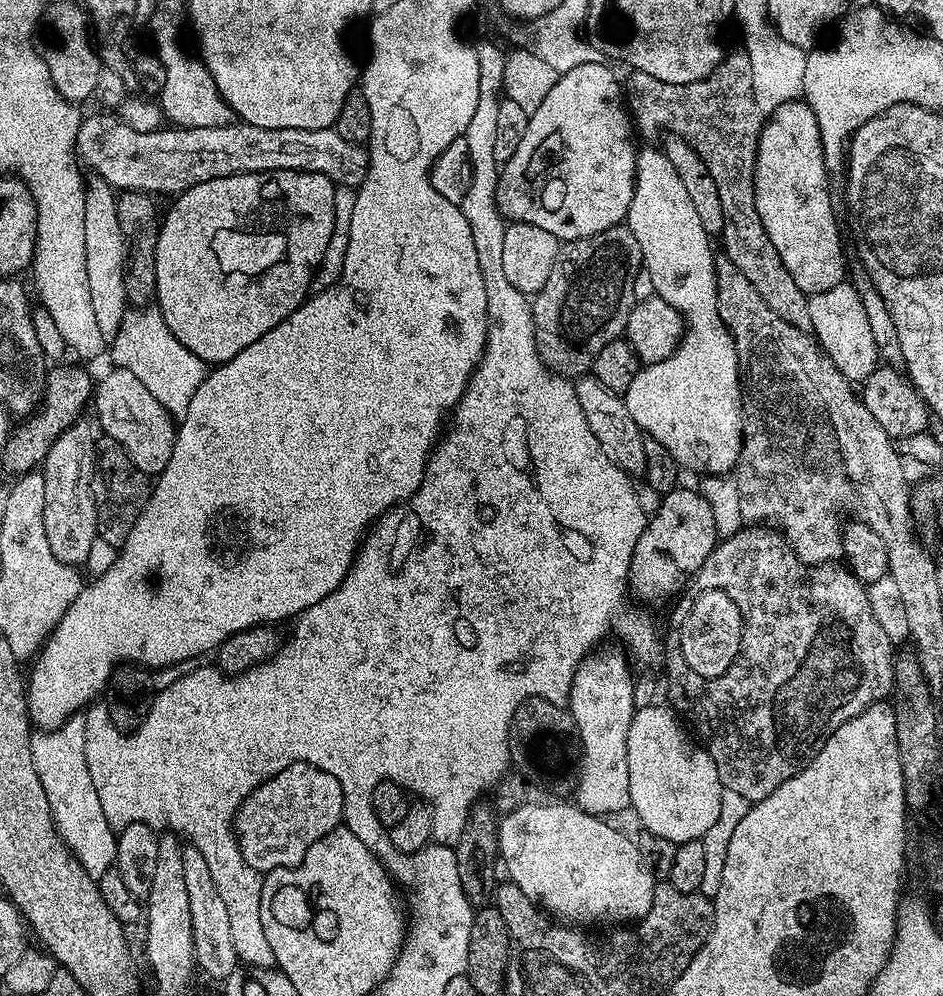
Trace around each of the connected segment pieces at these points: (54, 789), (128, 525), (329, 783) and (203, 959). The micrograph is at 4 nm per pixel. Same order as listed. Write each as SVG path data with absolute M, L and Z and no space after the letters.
M83 715L70 717L60 728L36 730L32 733L30 754L34 758L34 770L38 770L38 782L46 790L46 802L50 802L52 817L64 845L82 862L86 874L99 877L116 863L117 833L102 814L102 802L98 802L98 790L90 778L90 766L86 766L86 726Z
M100 439L96 442L96 466L92 470L92 497L96 507L96 535L112 547L119 549L134 530L134 522L142 514L146 502L152 496L153 485L134 462L130 462L130 454L118 442L113 440L104 444Z
M294 763L286 766L271 780L263 780L242 802L236 811L234 827L240 842L242 858L254 866L261 874L273 872L276 868L297 868L306 858L306 850L318 842L318 838L326 838L326 834L341 827L344 819L344 795L342 786L334 774L326 774L326 770L318 770L309 764Z
M185 846L182 850L182 871L190 898L190 926L194 934L197 969L201 973L204 971L206 975L213 976L216 980L224 980L235 968L238 968L226 905L218 895L210 869L197 848Z

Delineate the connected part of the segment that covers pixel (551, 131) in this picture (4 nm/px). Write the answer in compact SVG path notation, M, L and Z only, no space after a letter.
M607 63L587 64L586 66L576 66L569 72L562 72L557 75L554 86L546 98L531 112L528 117L528 129L526 134L522 134L522 142L518 142L518 150L514 150L514 158L510 158L502 165L500 169L500 181L496 191L496 201L498 202L498 211L505 221L518 224L529 224L538 226L542 230L550 230L557 240L567 242L569 240L581 240L587 236L598 234L607 228L613 228L616 224L625 223L630 202L634 198L634 186L636 185L636 154L637 145L632 145L632 132L634 133L634 124L630 119L629 109L626 107L625 97L622 95L622 84L614 73L608 69Z

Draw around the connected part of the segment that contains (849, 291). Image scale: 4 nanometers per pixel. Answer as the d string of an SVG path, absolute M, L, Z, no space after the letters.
M845 282L834 286L834 290L826 290L808 298L811 331L823 348L824 355L830 357L834 366L849 382L863 382L882 360L875 346L873 331L870 330L860 293L855 283Z

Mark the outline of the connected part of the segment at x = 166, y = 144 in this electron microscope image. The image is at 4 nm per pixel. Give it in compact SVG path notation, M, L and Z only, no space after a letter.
M96 110L93 116L85 115L80 122L78 138L76 139L76 154L79 163L89 173L104 179L115 190L125 192L185 192L190 186L198 186L198 182L210 182L210 178L226 178L234 174L247 172L273 172L274 170L298 170L313 172L330 178L333 184L343 186L348 190L359 188L360 183L368 173L367 147L346 142L335 127L322 130L294 130L293 128L267 128L266 126L250 126L243 122L233 122L222 126L209 128L181 128L179 126L164 126L159 132L143 132L130 130L119 115L109 114L104 110Z

